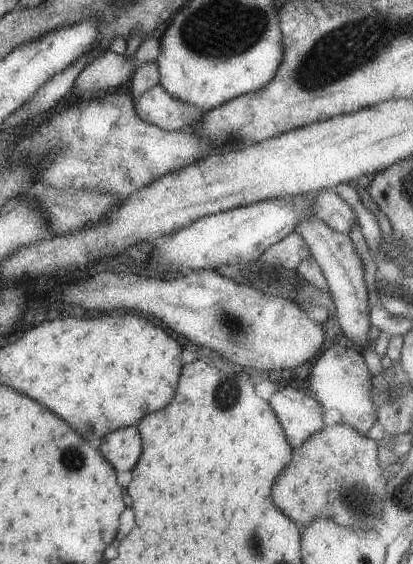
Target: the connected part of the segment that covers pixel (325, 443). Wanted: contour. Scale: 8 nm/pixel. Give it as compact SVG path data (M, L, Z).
M341 422L337 425L326 425L322 430L309 437L300 448L293 449L291 464L287 465L284 476L274 488L274 504L290 520L300 527L306 527L315 518L332 519L336 524L354 530L378 528L382 516L382 503L387 493L387 482L384 466L378 460L378 446L381 442L366 437L354 427Z

